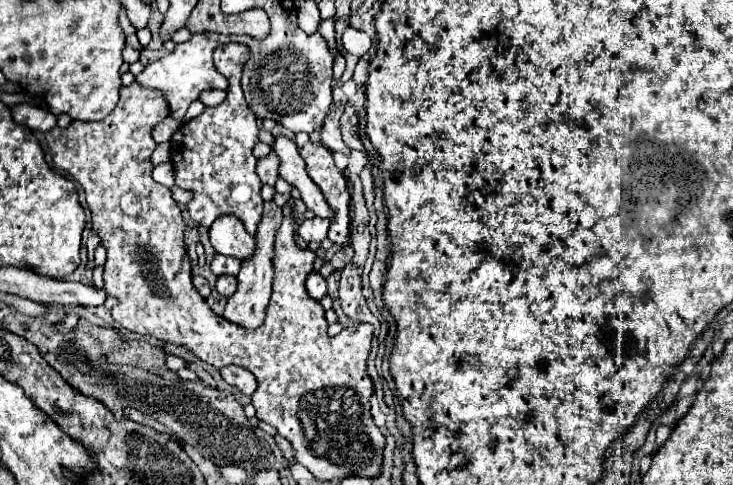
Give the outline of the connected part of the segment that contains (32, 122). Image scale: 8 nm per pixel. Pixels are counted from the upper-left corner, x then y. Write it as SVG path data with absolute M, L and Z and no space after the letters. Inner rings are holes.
M20 103L12 107L12 119L32 131L50 131L52 127L56 127L56 115L52 115L50 111L32 107L28 103Z

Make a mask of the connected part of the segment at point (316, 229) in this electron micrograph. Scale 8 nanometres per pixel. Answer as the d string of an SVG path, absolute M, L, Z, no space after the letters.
M312 217L312 219L306 219L300 229L298 229L298 235L310 243L310 241L316 241L320 243L322 239L326 239L326 233L328 233L328 227L330 227L330 221L328 219L320 219L320 217Z

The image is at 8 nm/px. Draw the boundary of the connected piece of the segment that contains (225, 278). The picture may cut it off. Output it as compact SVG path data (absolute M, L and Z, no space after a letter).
M222 275L222 277L218 277L218 283L216 283L216 289L218 289L218 293L222 295L222 297L232 297L234 293L236 293L236 277L232 277L232 275Z

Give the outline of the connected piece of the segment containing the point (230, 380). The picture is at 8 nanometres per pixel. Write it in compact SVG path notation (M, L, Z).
M228 365L222 369L222 379L228 383L228 385L234 385L238 387L244 395L252 395L256 391L256 377L242 369L242 367L236 367L236 365Z

